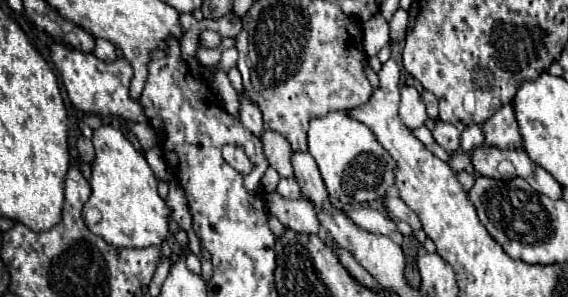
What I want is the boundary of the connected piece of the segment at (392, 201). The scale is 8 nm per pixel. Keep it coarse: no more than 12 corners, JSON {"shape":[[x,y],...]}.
{"shape":[[387,196],[383,202],[393,218],[421,230],[415,214],[401,198]]}

